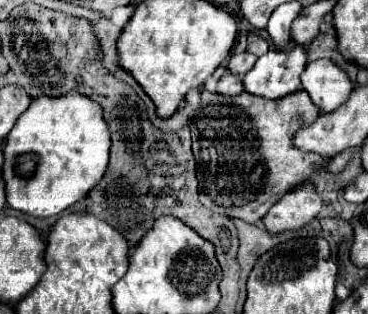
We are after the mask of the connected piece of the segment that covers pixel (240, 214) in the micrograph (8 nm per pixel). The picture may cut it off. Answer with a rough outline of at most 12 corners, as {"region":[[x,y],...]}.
{"region":[[201,92],[199,200],[259,222],[331,158],[293,146],[317,120],[279,100]]}

